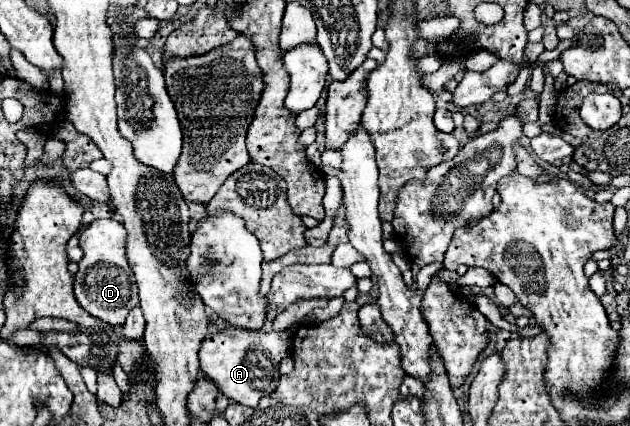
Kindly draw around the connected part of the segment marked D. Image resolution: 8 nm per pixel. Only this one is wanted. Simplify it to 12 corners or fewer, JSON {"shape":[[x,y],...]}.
{"shape":[[113,219],[81,227],[79,305],[123,325],[139,305]]}

